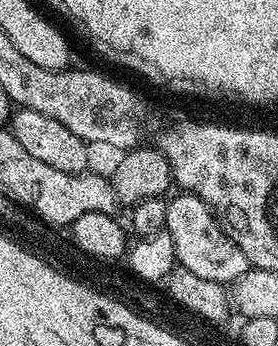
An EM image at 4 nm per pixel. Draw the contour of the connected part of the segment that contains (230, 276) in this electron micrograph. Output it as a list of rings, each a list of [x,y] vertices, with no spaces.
[[[181,191],[180,196],[167,201],[166,230],[174,242],[174,254],[179,267],[190,270],[197,278],[207,278],[225,286],[236,283],[249,270],[246,254],[229,238],[216,223],[216,216],[208,209],[206,202],[193,192]]]

